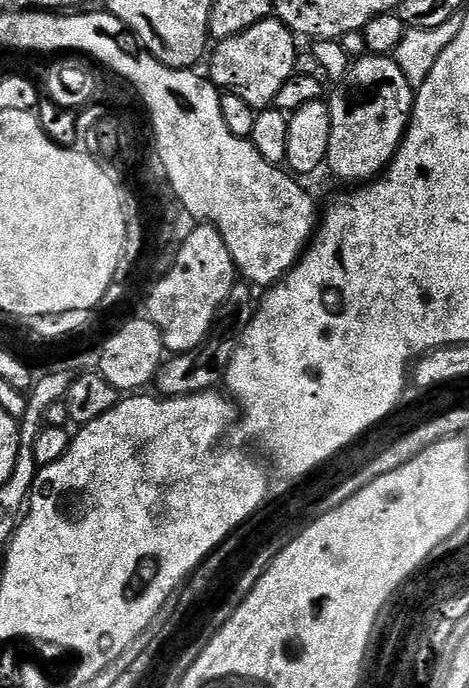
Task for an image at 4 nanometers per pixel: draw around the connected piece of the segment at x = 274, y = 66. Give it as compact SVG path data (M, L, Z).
M278 18L263 20L242 30L242 34L219 41L211 49L212 65L206 69L207 75L217 88L242 98L246 106L257 110L273 107L278 90L282 90L286 81L296 75L296 43L298 40L292 29Z

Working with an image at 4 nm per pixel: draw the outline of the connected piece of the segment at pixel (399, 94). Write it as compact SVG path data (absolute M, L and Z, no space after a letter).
M367 53L355 59L328 100L331 110L330 146L326 166L349 184L367 183L381 175L408 131L415 89L399 69L395 57Z

